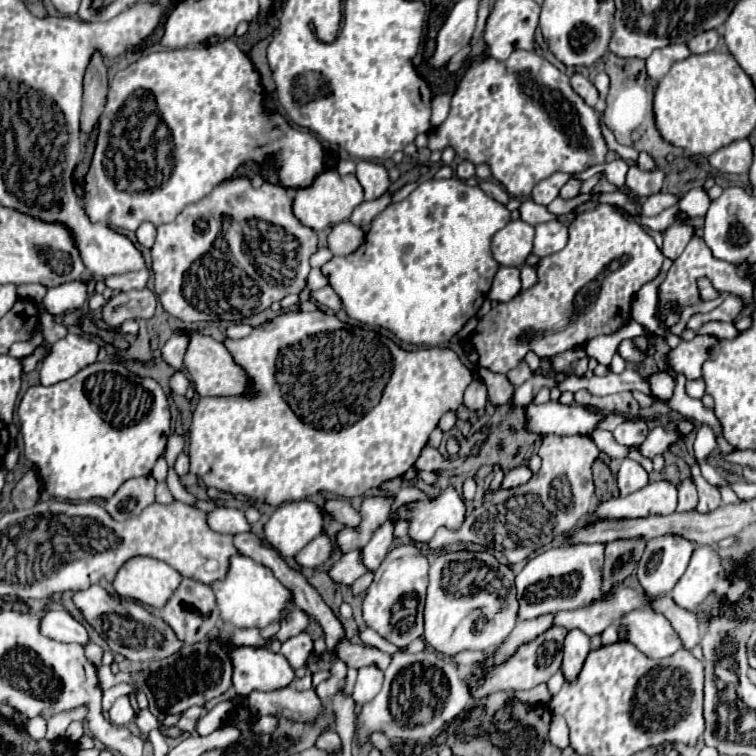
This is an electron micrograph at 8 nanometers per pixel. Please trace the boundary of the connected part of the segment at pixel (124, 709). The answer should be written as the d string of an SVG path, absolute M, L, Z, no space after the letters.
M128 697L116 699L116 703L112 705L112 709L110 709L108 713L110 713L110 719L112 719L114 725L126 725L126 723L130 723L132 717L134 717L134 709L132 709Z

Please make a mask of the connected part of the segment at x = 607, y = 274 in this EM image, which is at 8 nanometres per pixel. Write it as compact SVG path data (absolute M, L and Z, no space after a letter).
M600 205L594 211L578 215L568 229L568 245L562 251L540 259L536 267L536 285L532 285L530 289L522 289L514 299L506 303L498 303L480 319L476 331L470 337L470 345L478 353L478 363L474 365L476 373L480 371L480 367L496 373L508 373L524 361L528 349L532 351L532 347L534 353L544 359L578 345L586 345L598 335L618 333L630 321L632 297L640 291L642 285L656 279L662 271L662 263L666 257L656 247L654 239L638 223L630 223L620 213L616 213L612 205Z

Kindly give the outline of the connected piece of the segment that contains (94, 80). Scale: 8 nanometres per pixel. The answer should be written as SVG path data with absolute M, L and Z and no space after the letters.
M94 51L84 75L84 107L82 107L82 121L80 121L82 131L90 133L92 127L98 123L106 103L106 89L108 89L106 65L102 61L102 55Z

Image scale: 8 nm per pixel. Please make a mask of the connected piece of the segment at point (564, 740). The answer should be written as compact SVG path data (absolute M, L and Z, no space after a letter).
M554 715L554 717L552 717L550 741L552 741L556 747L560 747L560 749L564 749L564 747L570 745L570 739L568 739L568 725L566 725L566 721L564 721L562 715Z

